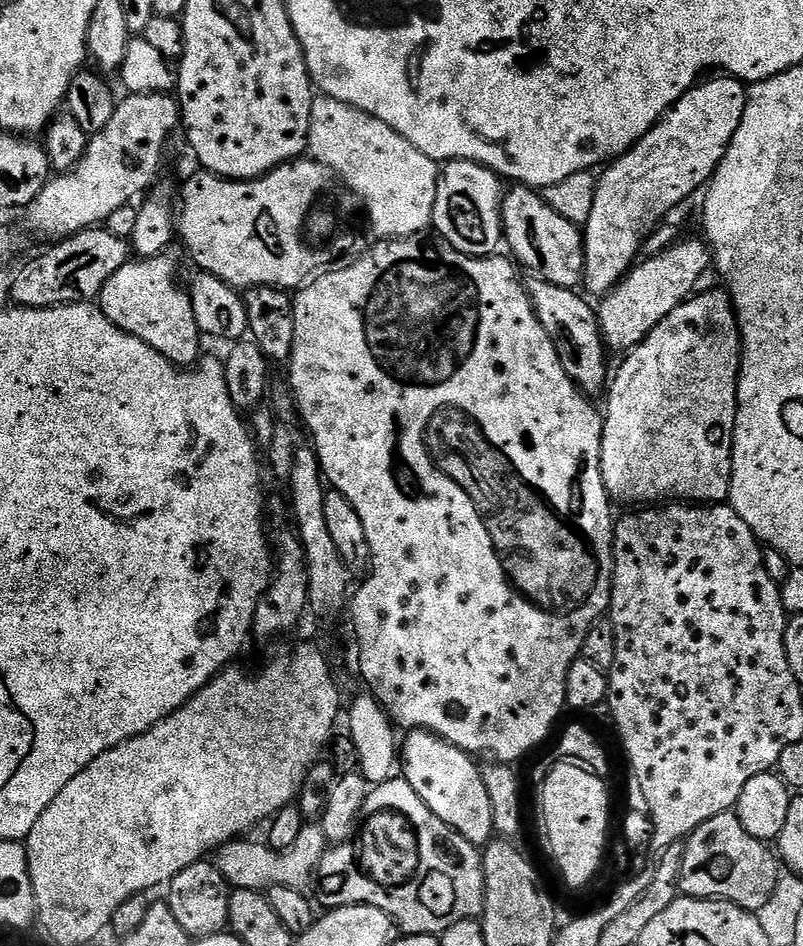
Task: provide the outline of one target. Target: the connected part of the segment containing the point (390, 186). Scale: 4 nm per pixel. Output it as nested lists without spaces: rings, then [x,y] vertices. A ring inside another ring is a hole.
[[[323,94],[317,95],[312,102],[312,113],[310,114],[310,134],[308,135],[308,152],[311,159],[317,160],[322,166],[326,166],[331,170],[332,175],[336,177],[339,183],[343,184],[357,201],[362,205],[363,211],[366,213],[366,220],[372,223],[372,228],[377,232],[380,238],[399,238],[401,236],[418,236],[421,235],[432,223],[432,215],[434,214],[434,198],[436,197],[436,180],[440,176],[440,168],[437,161],[432,160],[426,154],[422,154],[422,150],[418,150],[414,146],[410,146],[410,142],[406,142],[406,138],[402,138],[402,134],[398,134],[390,126],[386,126],[386,122],[382,122],[376,116],[366,114],[362,110],[358,110],[354,106],[350,106],[346,102],[338,102],[338,98],[330,98]]]

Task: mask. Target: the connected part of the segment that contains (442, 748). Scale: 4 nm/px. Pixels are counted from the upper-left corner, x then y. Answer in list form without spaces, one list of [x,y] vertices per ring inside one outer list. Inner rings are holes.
[[[424,728],[409,731],[402,740],[402,778],[414,786],[414,794],[430,806],[446,826],[450,826],[466,842],[484,846],[493,839],[494,818],[490,818],[490,797],[486,794],[486,782],[482,782],[481,765],[475,764],[469,753],[446,742],[442,737]]]

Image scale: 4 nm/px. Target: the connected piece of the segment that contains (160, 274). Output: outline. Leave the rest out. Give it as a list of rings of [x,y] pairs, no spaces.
[[[172,254],[129,259],[102,286],[98,306],[114,326],[134,334],[134,338],[142,338],[146,346],[158,350],[171,364],[192,366],[201,359],[202,335],[191,308],[189,289],[176,281],[176,260]]]

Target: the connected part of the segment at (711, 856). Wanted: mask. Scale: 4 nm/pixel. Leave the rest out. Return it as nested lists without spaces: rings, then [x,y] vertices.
[[[735,811],[723,812],[702,822],[687,837],[678,888],[695,900],[725,900],[757,913],[770,901],[781,873],[773,849],[765,841],[746,834],[746,826],[742,826]]]

